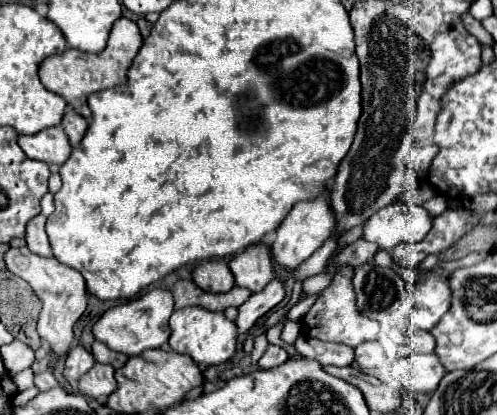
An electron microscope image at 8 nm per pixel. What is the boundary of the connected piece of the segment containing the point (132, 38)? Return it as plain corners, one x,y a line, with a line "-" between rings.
122,17
114,23
108,45
102,53
82,53
78,49
68,49
62,55
52,55
40,65
40,81
48,91
64,97
66,103
74,107
74,111
78,111
82,117
90,119
92,111
86,103
88,95
94,91
100,91
100,89
110,89
110,87
126,83
126,79
128,79
126,73
132,65
132,59
140,51
140,47
142,47
142,35
138,31
138,25
134,21

